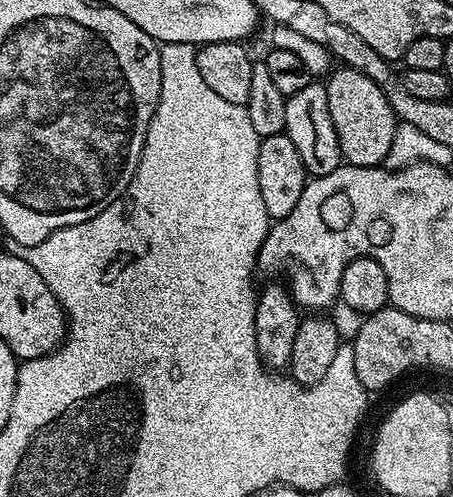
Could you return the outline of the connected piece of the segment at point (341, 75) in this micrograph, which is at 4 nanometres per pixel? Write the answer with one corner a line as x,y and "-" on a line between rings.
348,68
334,69
328,75
324,88
342,159
351,166
382,165
387,152
391,152
399,121
391,108
389,97
381,91
379,84
375,84
375,80
371,80
371,76

